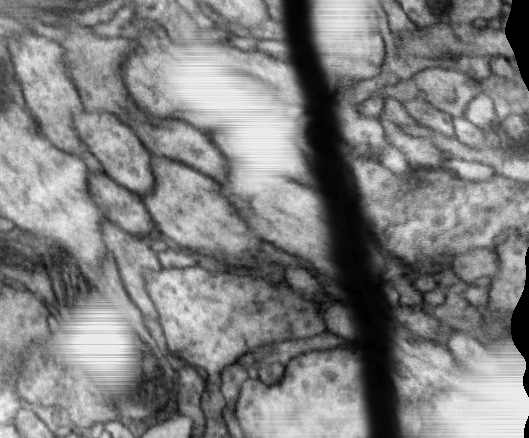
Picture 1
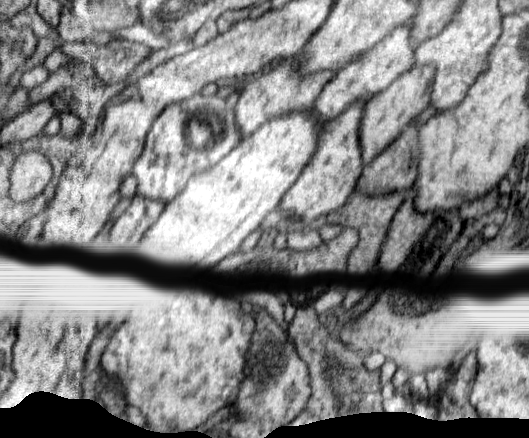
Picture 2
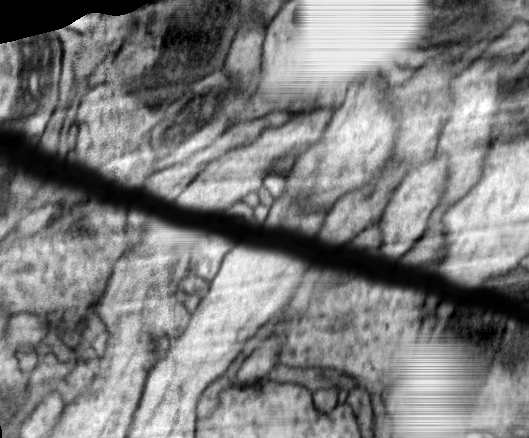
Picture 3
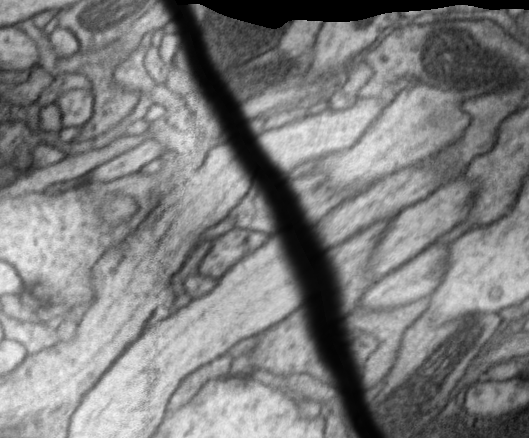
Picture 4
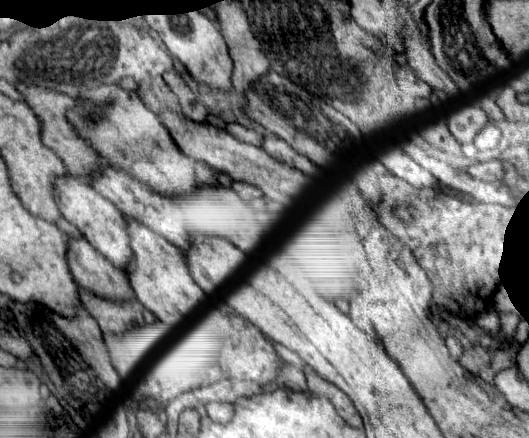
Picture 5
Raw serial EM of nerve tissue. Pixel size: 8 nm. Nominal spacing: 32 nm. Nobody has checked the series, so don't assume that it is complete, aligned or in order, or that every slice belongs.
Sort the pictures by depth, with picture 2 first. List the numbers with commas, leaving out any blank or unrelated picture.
2, 4, 5, 3, 1

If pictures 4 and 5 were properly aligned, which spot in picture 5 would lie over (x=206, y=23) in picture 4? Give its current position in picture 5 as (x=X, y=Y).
(x=331, y=45)

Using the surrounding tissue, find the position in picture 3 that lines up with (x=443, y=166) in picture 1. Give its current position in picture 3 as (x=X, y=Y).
(x=59, y=209)

